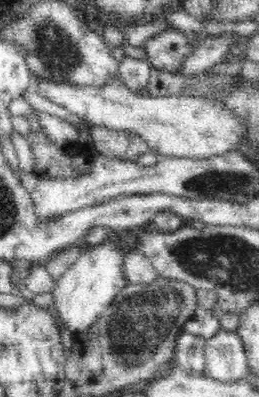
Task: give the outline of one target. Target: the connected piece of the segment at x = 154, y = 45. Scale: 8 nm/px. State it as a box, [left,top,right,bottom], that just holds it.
[142,29,194,73]

